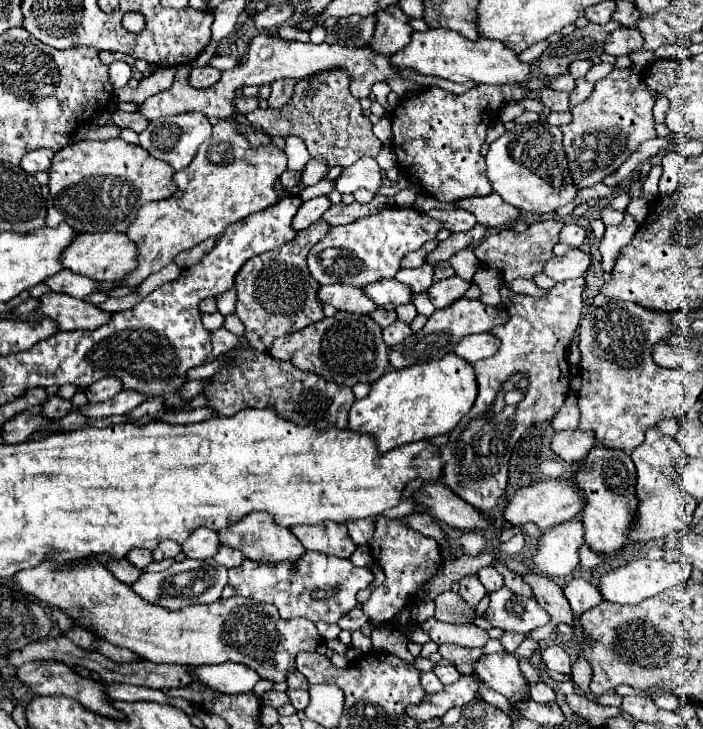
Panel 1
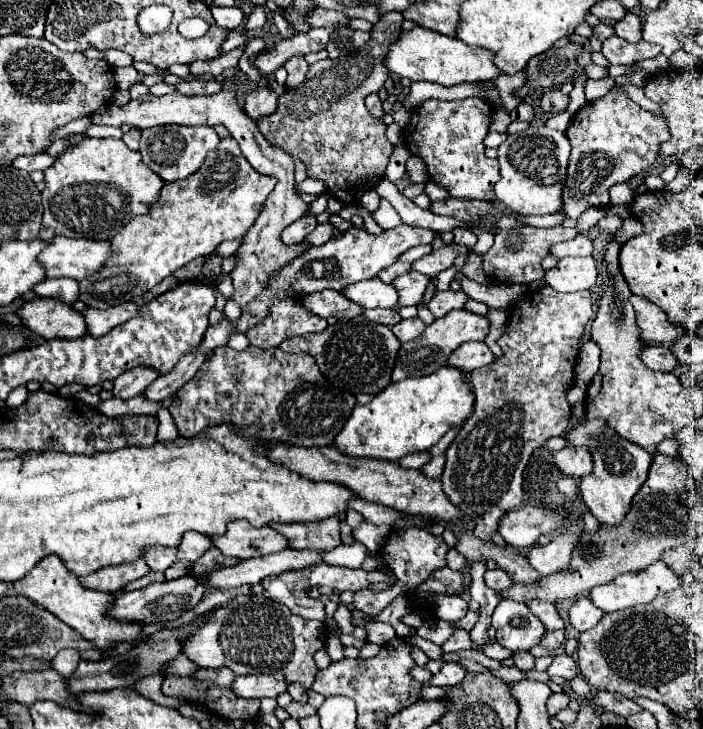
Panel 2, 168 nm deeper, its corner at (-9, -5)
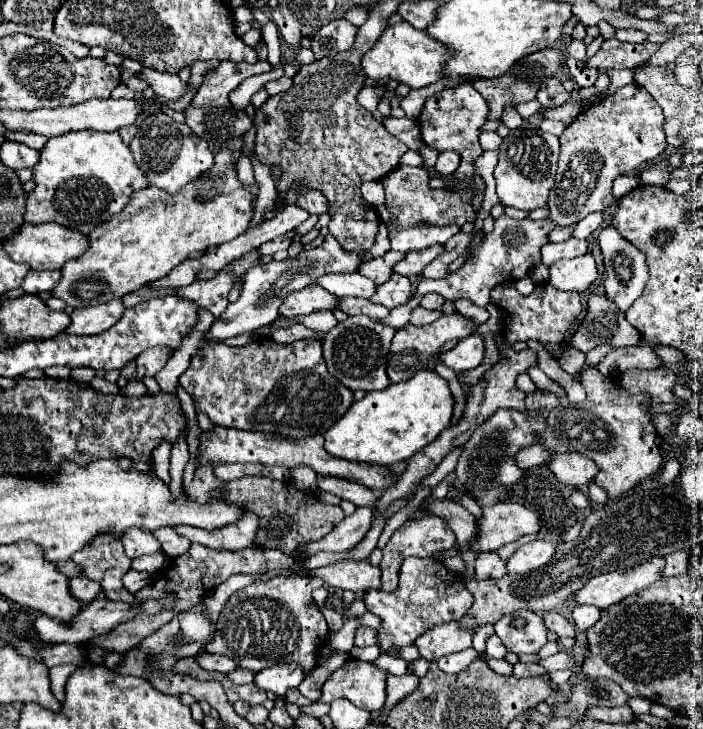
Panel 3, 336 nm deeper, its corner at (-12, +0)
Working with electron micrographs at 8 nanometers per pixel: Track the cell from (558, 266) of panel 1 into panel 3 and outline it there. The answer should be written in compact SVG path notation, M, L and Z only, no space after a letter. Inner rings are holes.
M590 253L574 259L560 259L550 265L548 283L562 291L586 291L598 277L594 257Z

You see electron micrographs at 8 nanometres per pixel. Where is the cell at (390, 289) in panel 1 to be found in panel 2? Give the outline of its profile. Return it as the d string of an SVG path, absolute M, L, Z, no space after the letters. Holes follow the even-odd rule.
M379 278L351 284L343 290L343 294L363 308L395 308L399 302L397 288L393 284L385 284Z

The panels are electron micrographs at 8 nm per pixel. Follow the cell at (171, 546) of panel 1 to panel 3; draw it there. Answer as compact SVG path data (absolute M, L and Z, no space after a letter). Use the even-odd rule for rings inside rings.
M128 527L128 531L124 531L124 535L120 535L120 541L130 559L160 551L160 545L156 543L156 539L152 539L152 535L148 531L138 529L138 527Z

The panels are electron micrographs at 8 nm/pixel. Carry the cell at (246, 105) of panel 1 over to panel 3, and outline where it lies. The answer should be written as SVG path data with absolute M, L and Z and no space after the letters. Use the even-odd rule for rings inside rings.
M280 77L280 79L268 81L264 87L266 87L268 95L278 95L278 93L282 93L282 91L288 91L290 85L292 85L292 79L290 79L290 77Z

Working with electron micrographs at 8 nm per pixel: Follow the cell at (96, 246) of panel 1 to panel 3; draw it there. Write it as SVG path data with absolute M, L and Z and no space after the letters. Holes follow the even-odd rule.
M54 221L50 223L42 223L42 225L22 225L20 231L16 231L12 237L4 239L4 249L8 251L8 255L20 263L28 263L34 271L46 271L46 269L60 269L68 259L82 255L84 247L88 247L86 235L82 235L80 231L62 227Z

